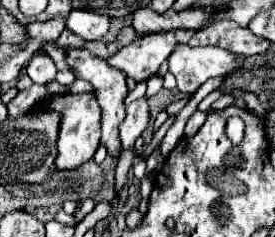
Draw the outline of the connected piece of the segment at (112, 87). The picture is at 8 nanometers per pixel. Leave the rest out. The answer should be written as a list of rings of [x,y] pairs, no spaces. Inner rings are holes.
[[[45,44],[43,50],[53,58],[53,62],[57,64],[57,70],[73,70],[77,78],[87,80],[97,94],[97,102],[101,108],[101,146],[107,148],[107,154],[113,156],[115,160],[121,154],[121,142],[119,142],[119,126],[125,118],[125,96],[127,96],[127,82],[125,82],[125,74],[107,66],[107,62],[103,58],[93,56],[87,50],[77,50],[77,48],[59,48],[55,44]]]

